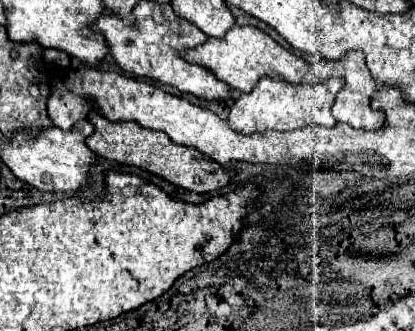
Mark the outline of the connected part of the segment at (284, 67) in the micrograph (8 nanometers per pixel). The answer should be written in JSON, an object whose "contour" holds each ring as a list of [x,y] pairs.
{"contour":[[[234,25],[234,29],[230,33],[226,33],[226,39],[212,39],[210,37],[204,45],[184,51],[182,57],[186,57],[190,63],[198,63],[198,65],[204,65],[206,69],[214,71],[214,75],[220,81],[232,85],[234,89],[238,89],[242,93],[252,91],[256,81],[260,81],[262,77],[286,79],[286,81],[296,83],[296,85],[298,83],[316,83],[316,81],[320,81],[312,73],[312,67],[306,59],[300,59],[300,57],[292,55],[290,51],[280,47],[270,35],[262,33],[256,27]]]}

